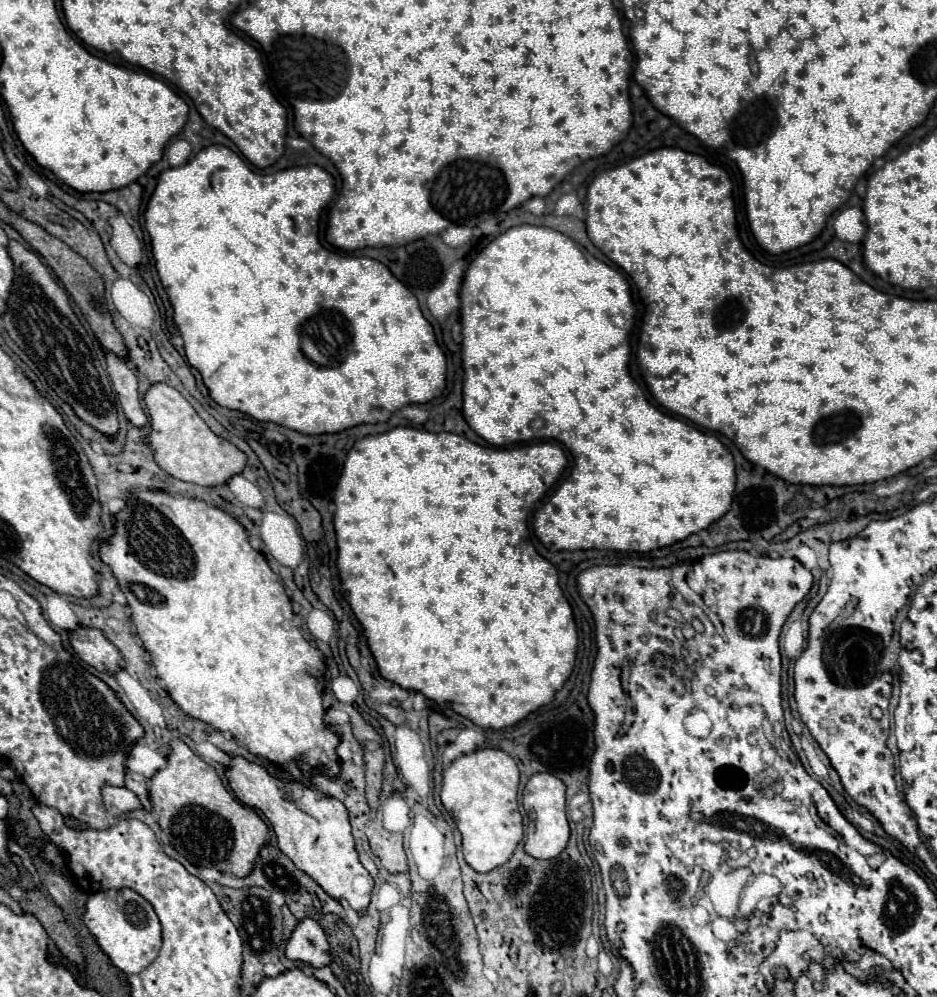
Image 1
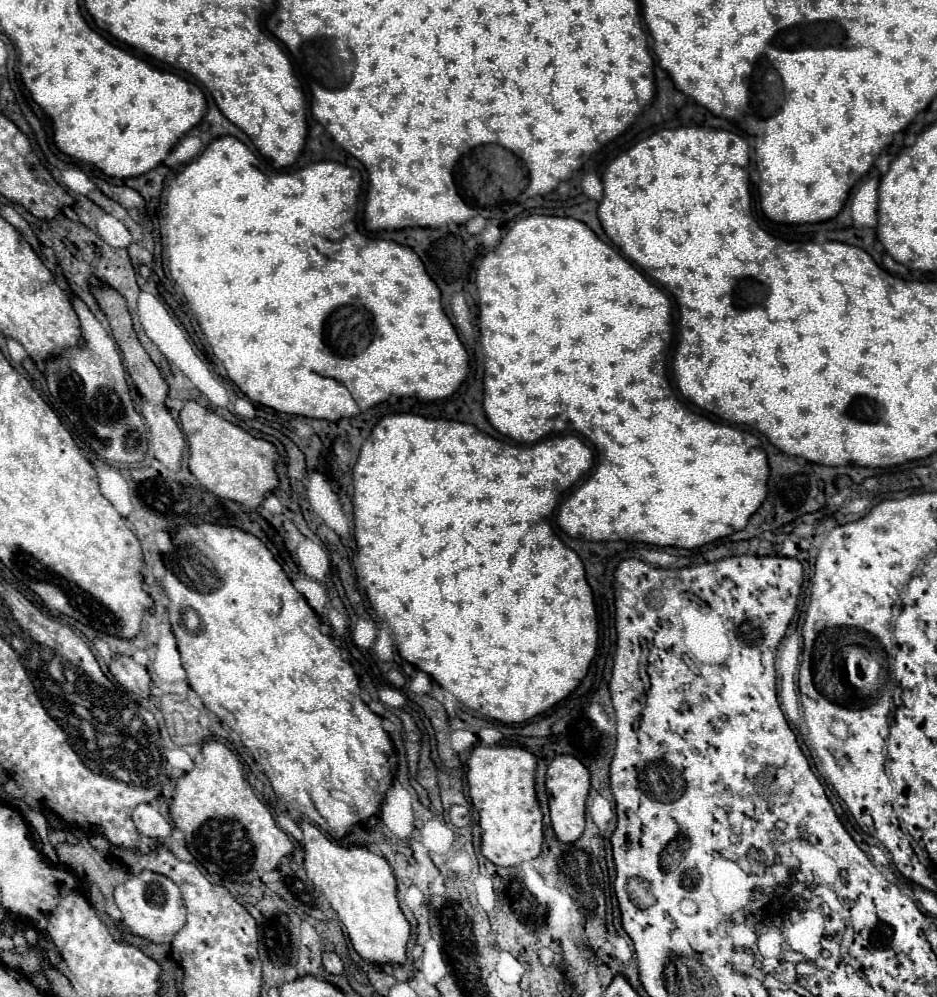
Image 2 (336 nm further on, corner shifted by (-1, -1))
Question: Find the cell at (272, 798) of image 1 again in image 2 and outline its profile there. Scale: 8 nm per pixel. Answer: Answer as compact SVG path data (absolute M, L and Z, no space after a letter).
M299 821L303 829L303 867L307 877L323 891L335 913L339 915L339 921L345 925L349 939L353 943L353 949L369 963L403 963L405 961L405 945L409 941L409 923L403 917L399 903L397 903L397 891L395 891L395 877L393 869L387 863L387 859L367 847L361 845L351 845L343 847L337 841L325 837L313 823L309 821Z

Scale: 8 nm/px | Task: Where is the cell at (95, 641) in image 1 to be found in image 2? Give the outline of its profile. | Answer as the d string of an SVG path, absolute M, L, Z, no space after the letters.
M115 655L109 663L109 671L117 683L121 683L127 691L133 691L137 697L149 697L151 677L145 667L137 665L127 655Z

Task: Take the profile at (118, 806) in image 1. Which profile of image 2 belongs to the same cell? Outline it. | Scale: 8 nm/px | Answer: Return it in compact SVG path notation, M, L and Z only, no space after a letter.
M137 805L133 809L133 823L137 827L137 831L141 835L147 835L147 837L153 837L153 839L159 839L159 837L167 837L171 833L171 825L165 821L165 817L157 811L155 805Z

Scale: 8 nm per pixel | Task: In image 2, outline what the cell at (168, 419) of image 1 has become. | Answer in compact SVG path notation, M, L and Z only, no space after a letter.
M185 401L183 409L179 411L179 423L183 429L183 435L187 439L189 445L189 459L187 459L187 467L189 471L195 475L195 479L207 487L211 493L219 495L219 497L227 497L231 501L237 501L245 507L259 507L261 499L267 491L271 491L273 487L277 487L277 475L275 475L275 447L263 439L255 439L253 435L245 433L241 427L217 417L215 413L211 413L209 409L197 405L195 401Z

